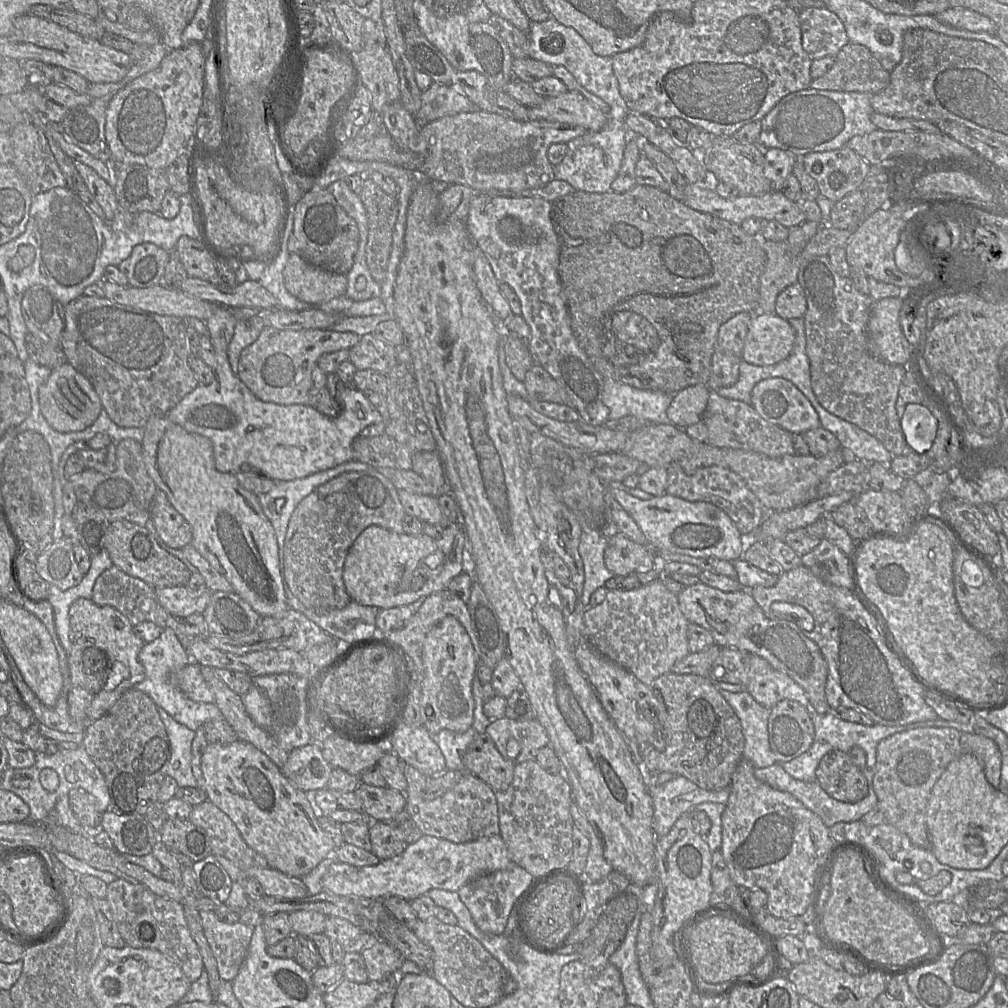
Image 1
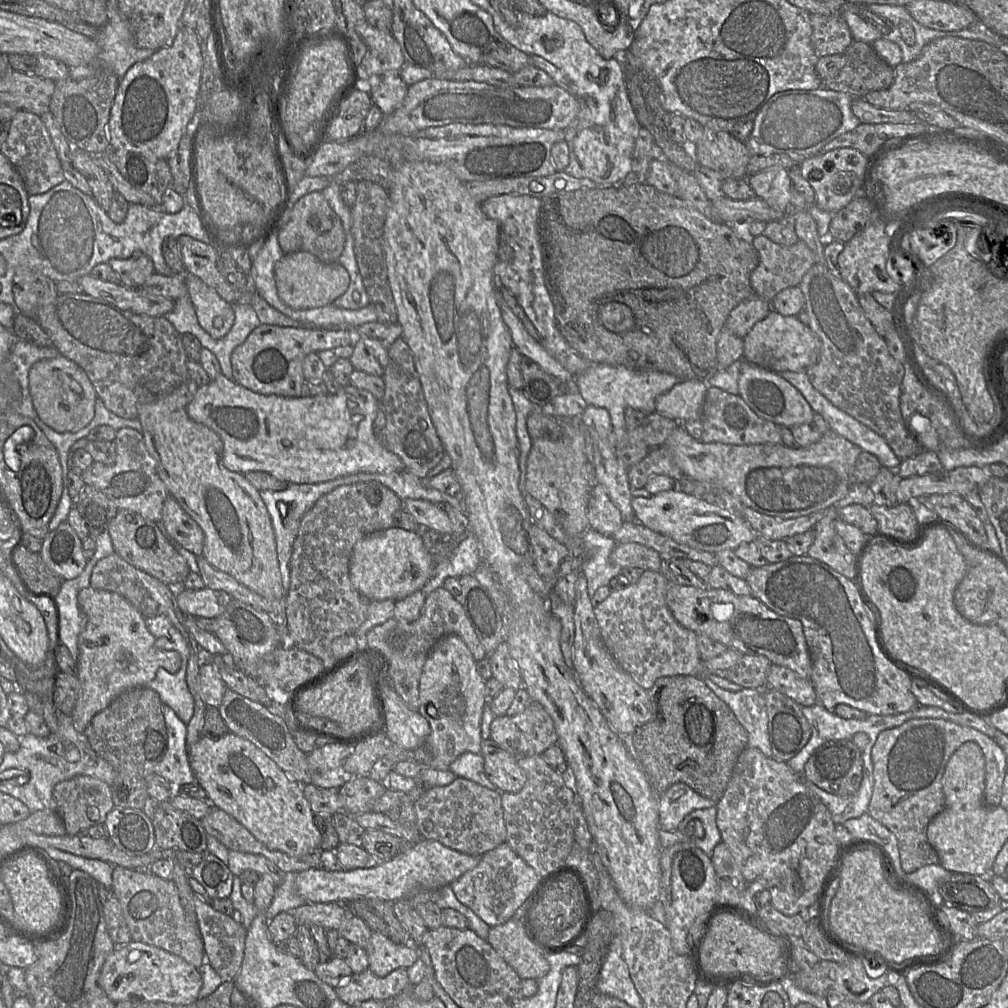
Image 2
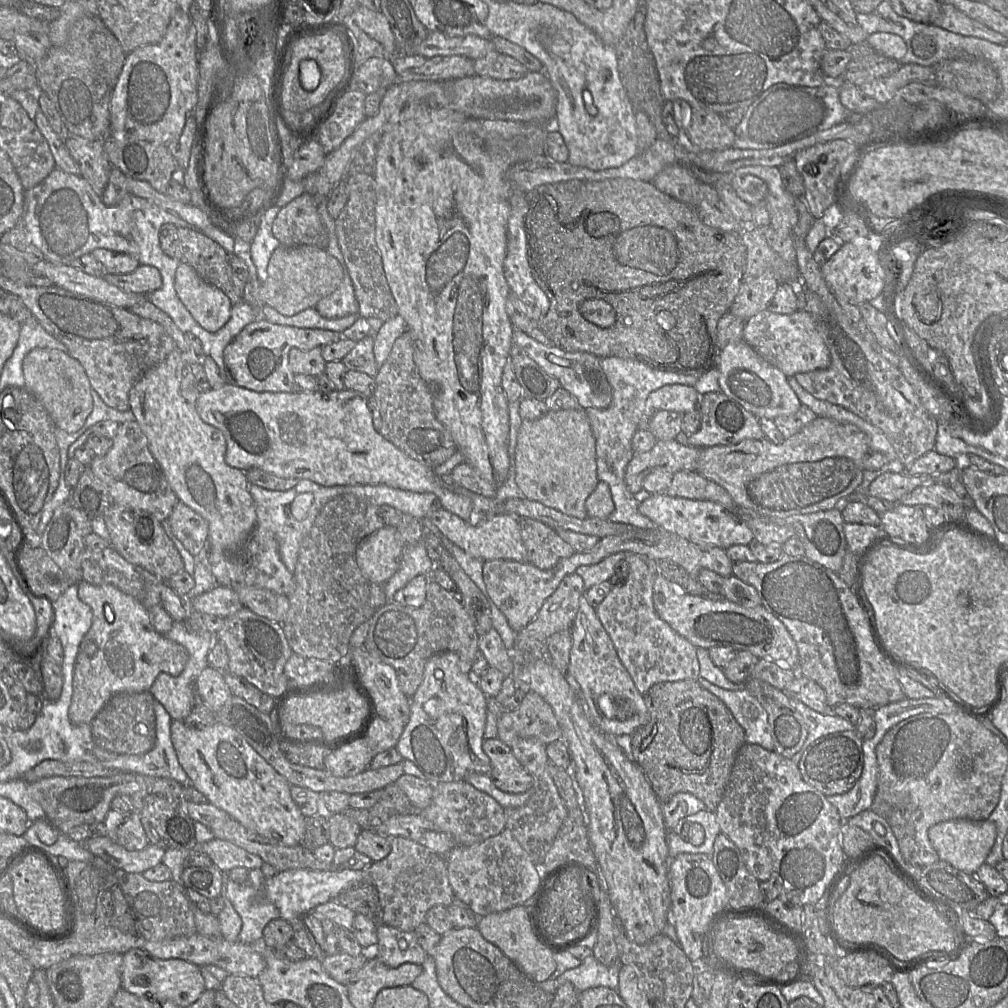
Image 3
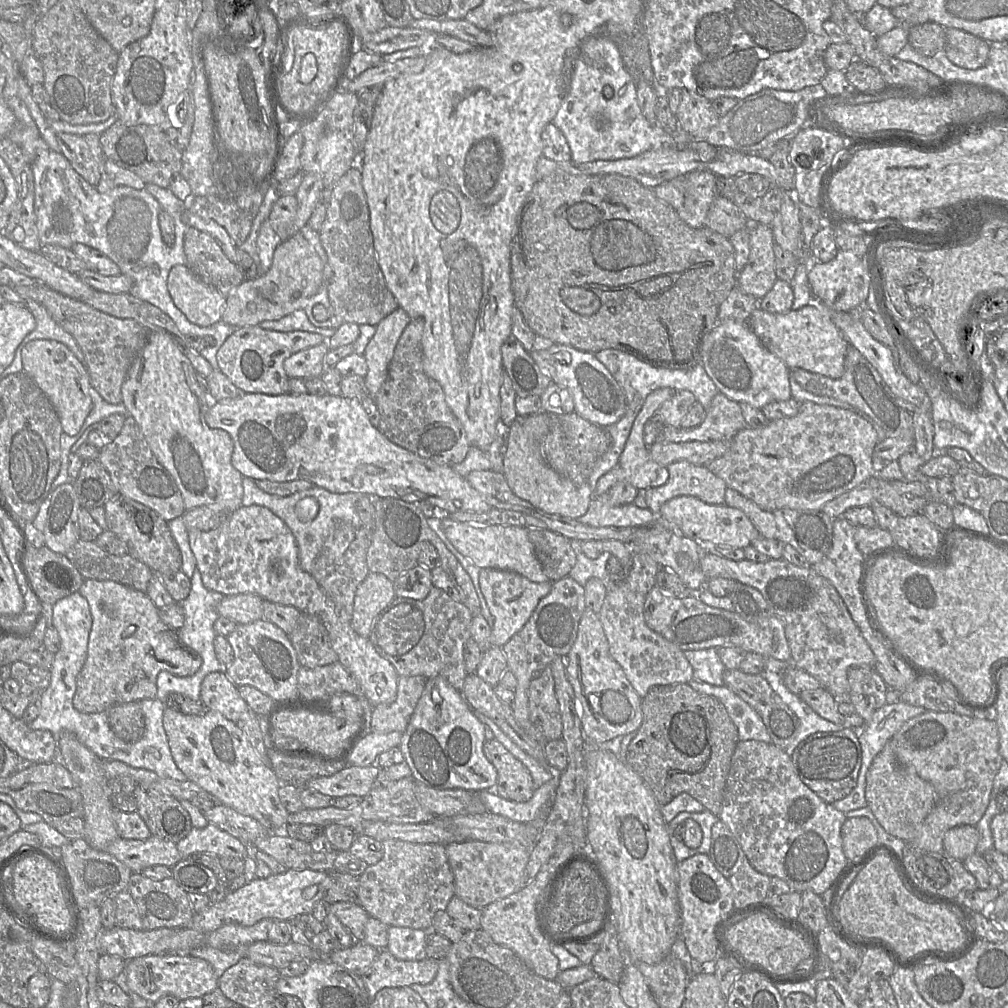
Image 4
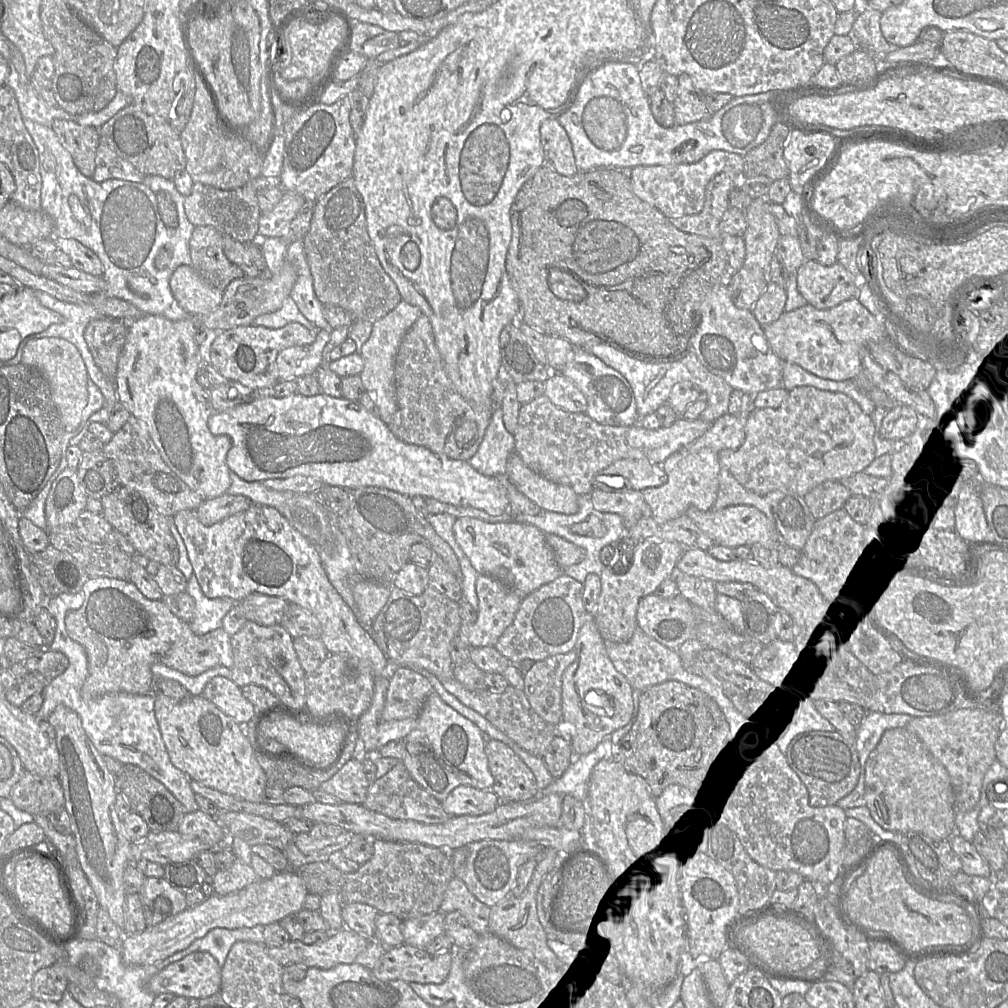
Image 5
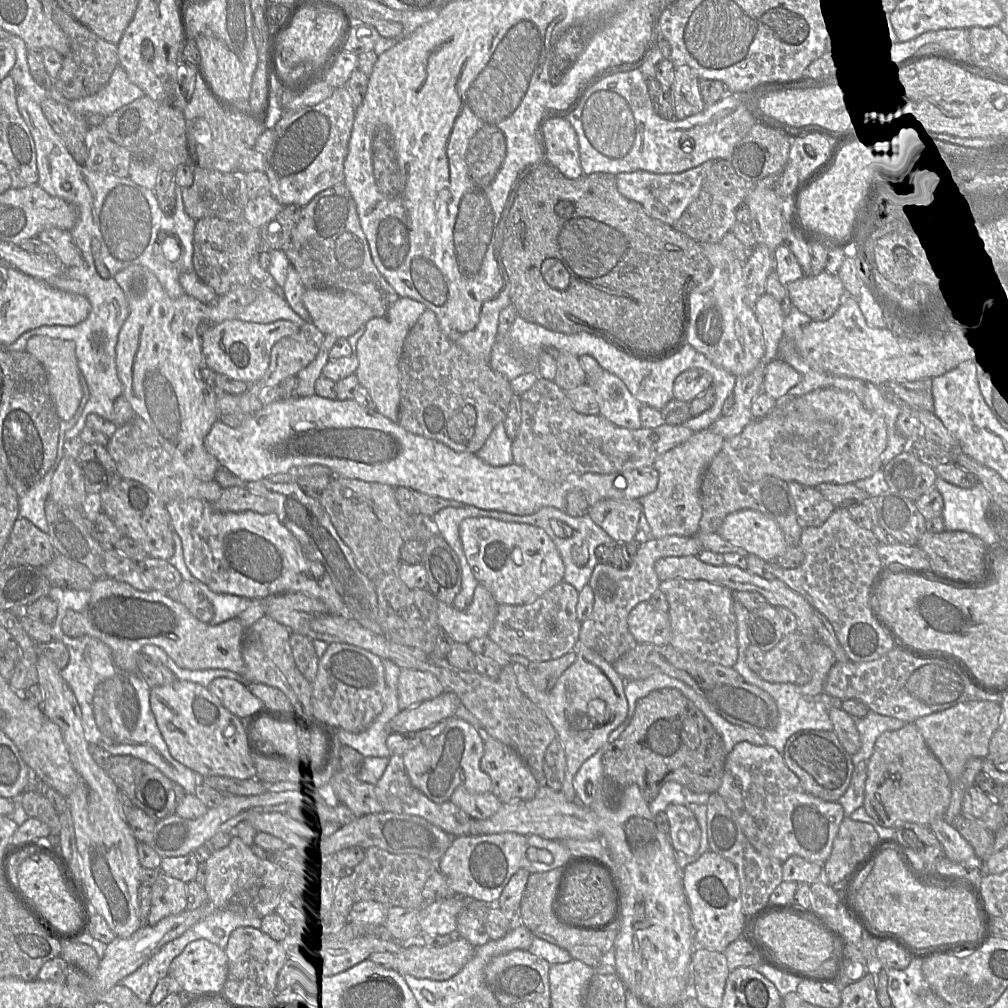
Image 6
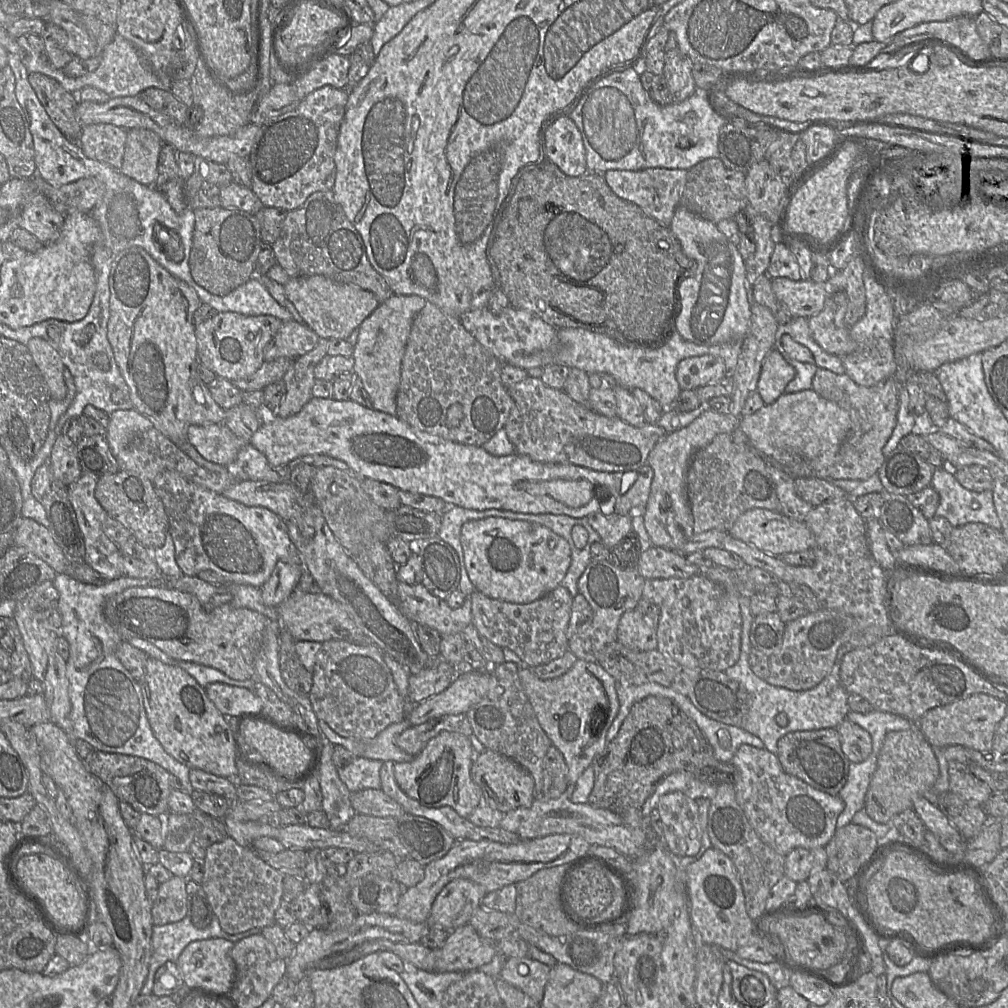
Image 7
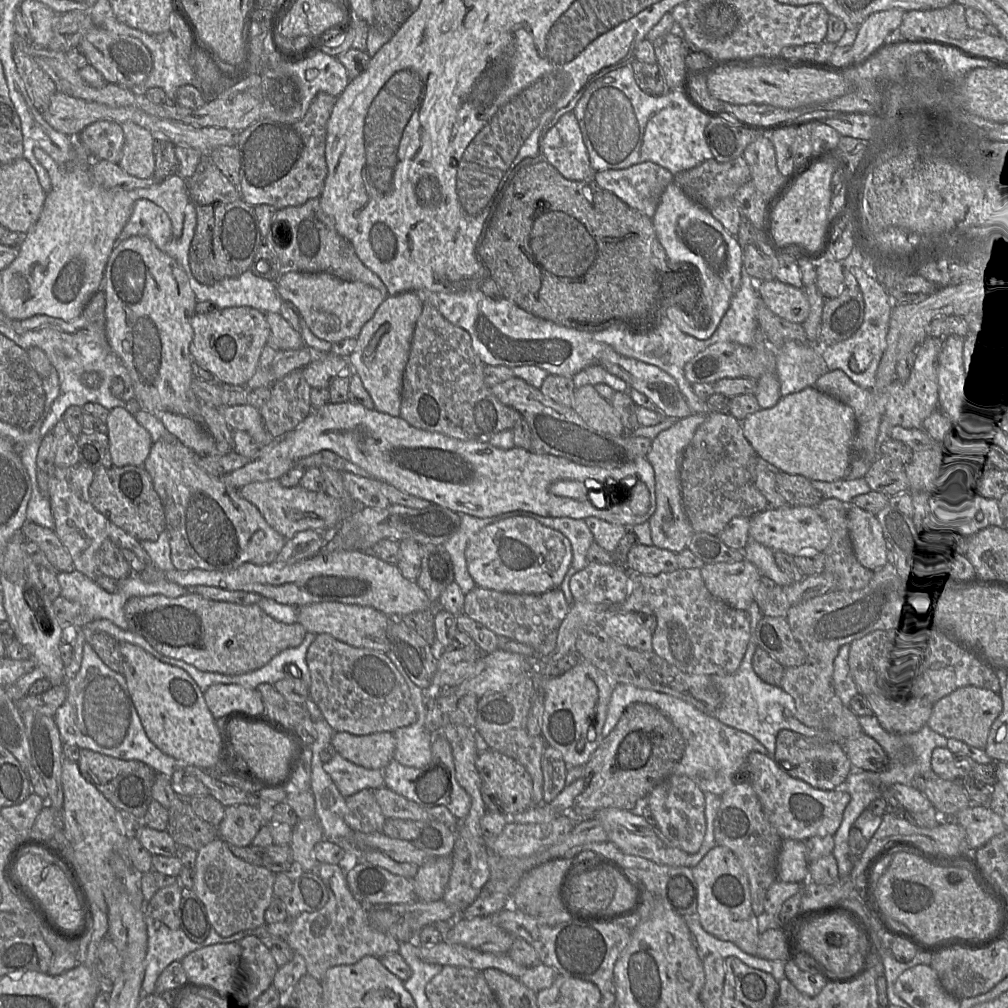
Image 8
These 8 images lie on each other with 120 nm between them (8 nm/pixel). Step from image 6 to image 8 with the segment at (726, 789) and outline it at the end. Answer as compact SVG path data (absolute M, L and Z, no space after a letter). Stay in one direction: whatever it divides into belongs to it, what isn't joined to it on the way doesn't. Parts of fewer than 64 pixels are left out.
M751 752L746 764L750 772L750 783L762 809L782 840L806 840L816 836L833 836L842 821L850 794L845 785L832 790L811 786L805 781L786 773L768 753Z

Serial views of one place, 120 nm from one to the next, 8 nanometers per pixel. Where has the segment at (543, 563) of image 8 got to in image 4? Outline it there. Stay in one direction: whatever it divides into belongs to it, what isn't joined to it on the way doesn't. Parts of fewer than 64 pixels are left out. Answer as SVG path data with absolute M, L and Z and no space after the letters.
M448 515L442 519L444 533L452 545L480 569L501 569L516 572L536 583L550 581L539 563L525 527L489 525L479 527L472 523L453 520Z

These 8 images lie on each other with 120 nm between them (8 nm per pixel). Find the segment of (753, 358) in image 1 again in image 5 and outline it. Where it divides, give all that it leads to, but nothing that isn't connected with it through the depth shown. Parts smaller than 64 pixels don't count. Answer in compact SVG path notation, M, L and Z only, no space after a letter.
M857 298L827 310L807 304L794 311L784 312L775 322L762 327L772 350L784 364L799 365L817 377L837 382L855 381L863 371L863 355L868 343L890 338L886 335L885 323L878 323L876 317Z

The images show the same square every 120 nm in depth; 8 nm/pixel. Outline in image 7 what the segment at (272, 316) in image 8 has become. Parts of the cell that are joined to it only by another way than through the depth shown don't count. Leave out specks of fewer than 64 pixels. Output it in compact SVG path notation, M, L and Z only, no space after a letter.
M294 320L282 324L264 351L264 360L273 361L280 357L297 359L315 348L319 336L306 324Z

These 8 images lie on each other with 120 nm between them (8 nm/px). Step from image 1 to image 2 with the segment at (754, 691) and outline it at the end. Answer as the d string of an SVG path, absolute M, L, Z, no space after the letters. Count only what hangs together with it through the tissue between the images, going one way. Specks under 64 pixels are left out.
M772 665L768 673L766 688L781 692L802 707L818 703L817 693L810 680L802 678L787 667Z

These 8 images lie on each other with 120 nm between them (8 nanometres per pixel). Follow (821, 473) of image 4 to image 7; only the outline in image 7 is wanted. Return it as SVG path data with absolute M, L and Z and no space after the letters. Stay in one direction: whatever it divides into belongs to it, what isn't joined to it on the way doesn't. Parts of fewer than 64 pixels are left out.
M818 369L814 374L811 389L820 397L845 409L851 419L851 428L843 441L833 464L827 468L826 480L866 480L877 474L885 460L883 447L891 437L897 423L900 388L896 378L890 377L879 384L864 387L856 384L847 373L836 374Z

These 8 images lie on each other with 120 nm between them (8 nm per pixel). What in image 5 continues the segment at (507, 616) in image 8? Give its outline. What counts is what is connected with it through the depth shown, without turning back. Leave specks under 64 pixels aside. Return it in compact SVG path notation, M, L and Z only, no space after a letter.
M562 573L554 581L524 597L513 622L505 629L494 648L515 665L525 660L538 662L573 651L582 625L592 617L583 605L583 589L583 583Z

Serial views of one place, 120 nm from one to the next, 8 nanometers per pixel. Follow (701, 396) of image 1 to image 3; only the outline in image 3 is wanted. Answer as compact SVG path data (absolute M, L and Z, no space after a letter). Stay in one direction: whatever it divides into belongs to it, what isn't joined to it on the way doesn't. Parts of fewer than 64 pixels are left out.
M683 384L664 385L652 391L647 397L644 416L650 419L661 410L685 414L698 408L701 396L695 386Z

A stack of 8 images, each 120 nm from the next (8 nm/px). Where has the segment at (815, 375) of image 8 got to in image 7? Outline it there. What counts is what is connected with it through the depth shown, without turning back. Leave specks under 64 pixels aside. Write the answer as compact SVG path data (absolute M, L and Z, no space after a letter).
M792 317L789 322L779 325L776 332L774 349L776 349L796 371L795 377L787 384L784 390L786 394L811 389L814 374L818 369L830 370L836 374L845 373L842 358L827 353L814 341L811 336L808 319L809 318L804 317Z

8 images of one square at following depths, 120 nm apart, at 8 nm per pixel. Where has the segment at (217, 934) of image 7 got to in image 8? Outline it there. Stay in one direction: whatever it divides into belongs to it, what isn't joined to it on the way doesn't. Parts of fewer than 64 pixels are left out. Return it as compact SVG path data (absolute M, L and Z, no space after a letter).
M145 915L147 953L145 974L141 986L142 996L155 992L155 983L162 971L173 961L181 961L189 953L213 944L239 942L243 934L220 936L211 926L207 938L201 943L191 941L181 929L171 930L151 915Z

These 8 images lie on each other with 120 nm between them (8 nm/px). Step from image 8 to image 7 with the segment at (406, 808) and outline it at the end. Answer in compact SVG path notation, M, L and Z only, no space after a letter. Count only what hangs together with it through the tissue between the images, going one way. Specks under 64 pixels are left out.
M364 789L350 793L350 803L356 813L374 817L399 817L404 809L381 789Z

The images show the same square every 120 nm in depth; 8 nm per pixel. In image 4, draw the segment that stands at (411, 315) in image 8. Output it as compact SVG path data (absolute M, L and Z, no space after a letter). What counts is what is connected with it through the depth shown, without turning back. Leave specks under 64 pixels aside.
M398 307L379 322L374 336L366 346L363 355L368 372L364 380L373 400L388 376L395 348L410 321L406 311Z

